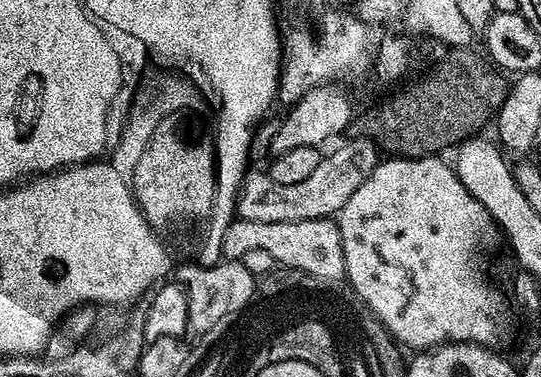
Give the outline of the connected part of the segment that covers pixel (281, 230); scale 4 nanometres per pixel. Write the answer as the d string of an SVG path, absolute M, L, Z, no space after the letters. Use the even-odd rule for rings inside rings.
M235 217L224 232L221 257L226 260L241 260L249 250L265 248L279 267L313 272L327 284L345 279L344 248L339 223L333 217L300 220L290 223L264 223Z

